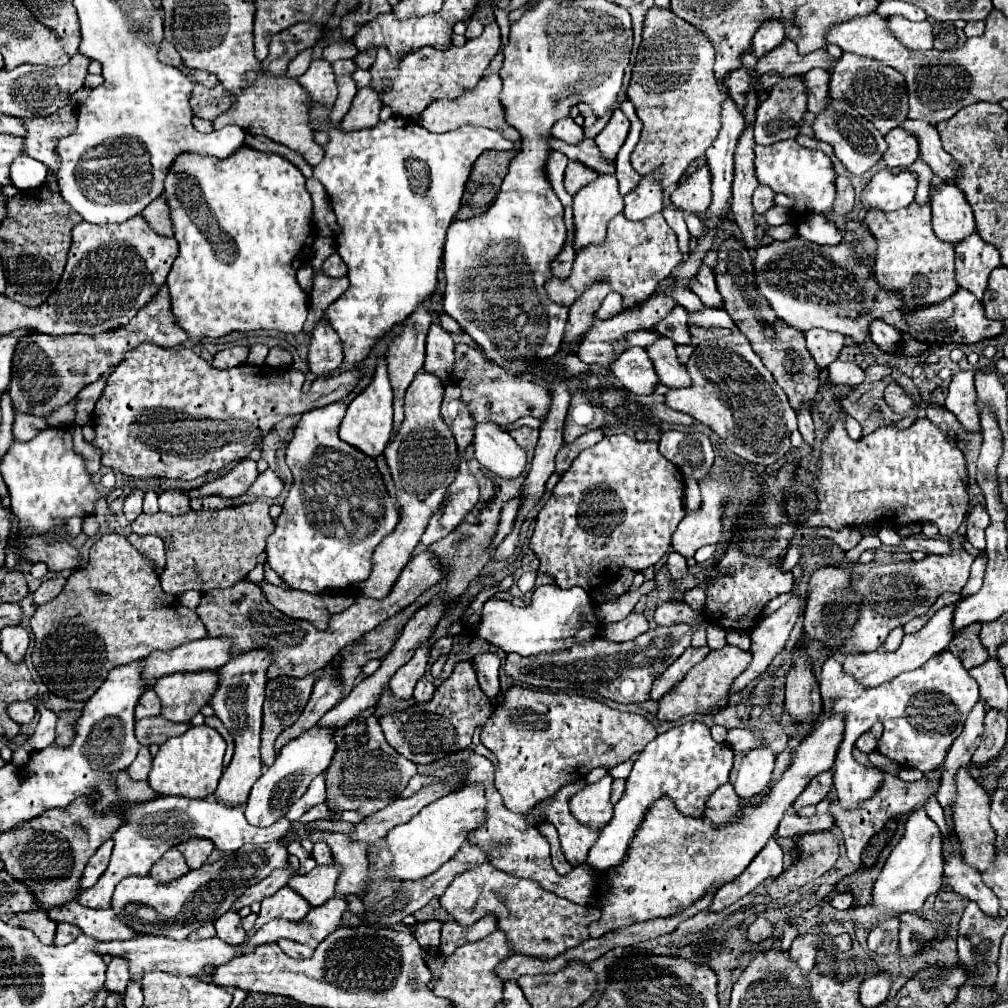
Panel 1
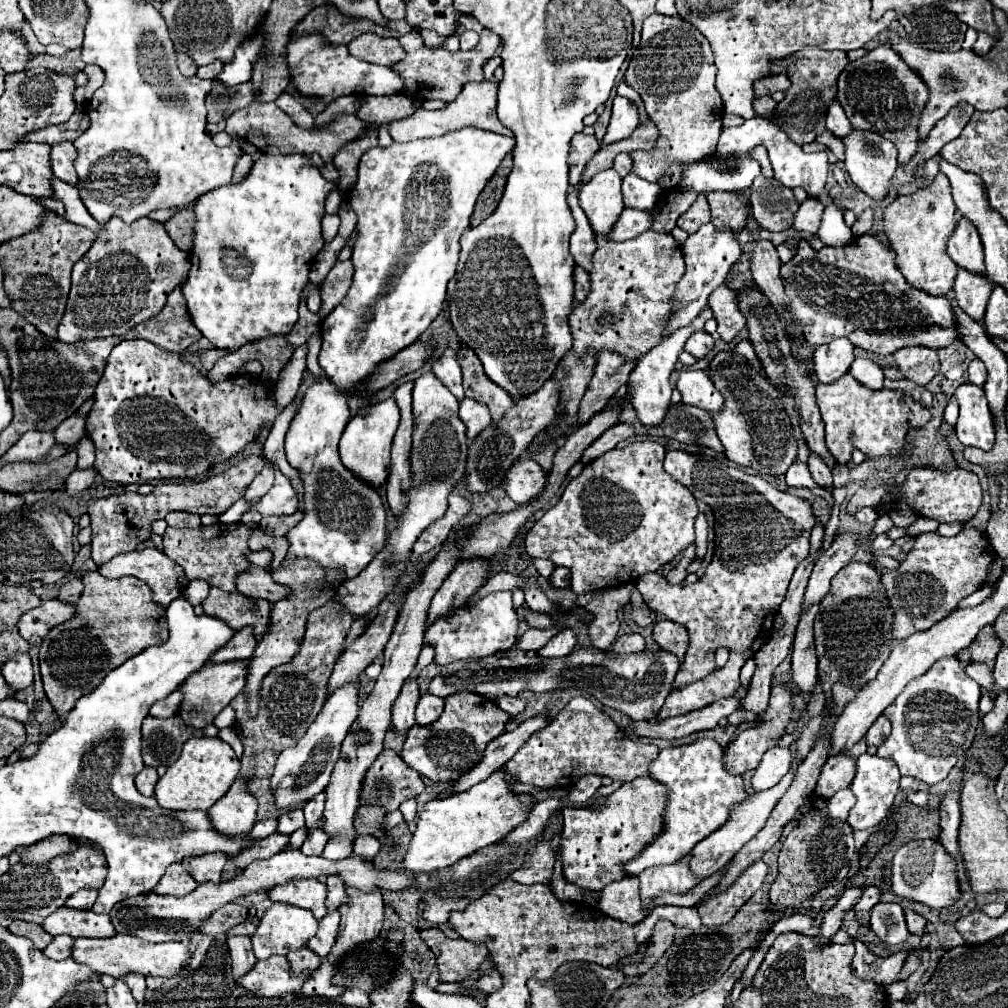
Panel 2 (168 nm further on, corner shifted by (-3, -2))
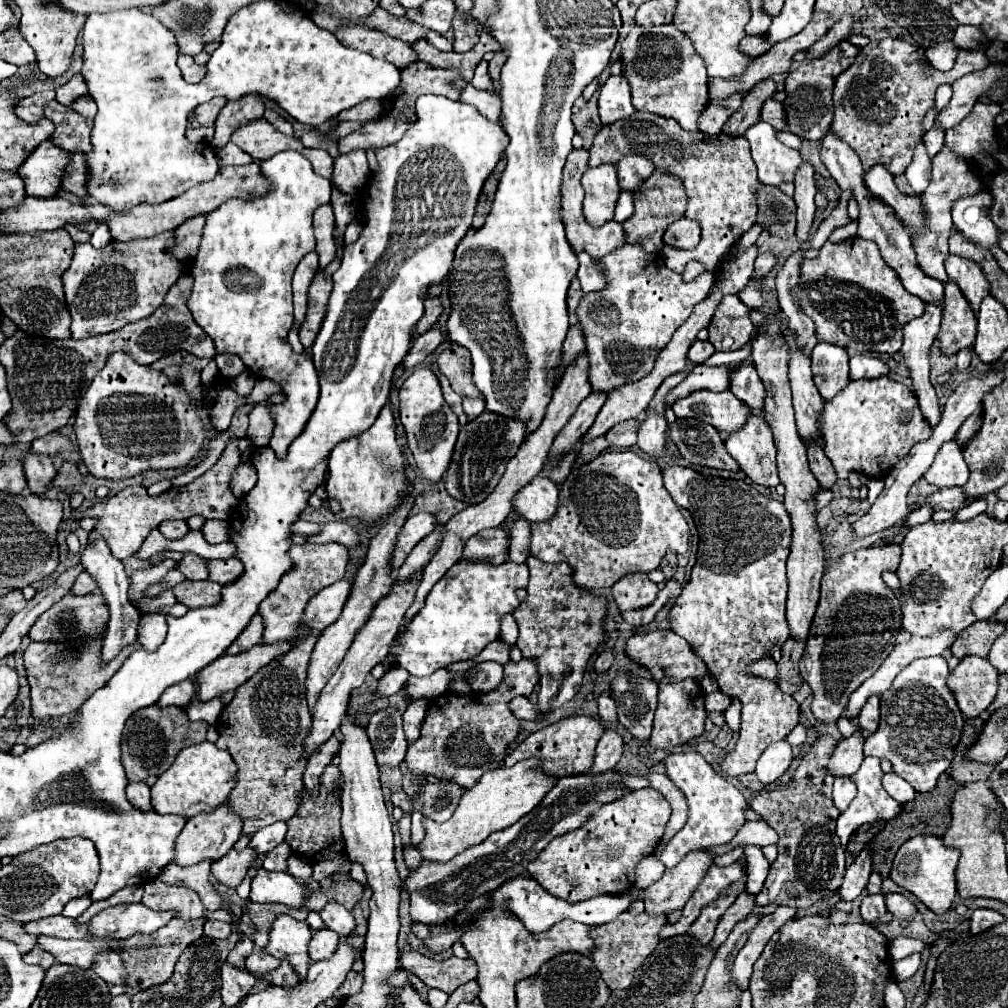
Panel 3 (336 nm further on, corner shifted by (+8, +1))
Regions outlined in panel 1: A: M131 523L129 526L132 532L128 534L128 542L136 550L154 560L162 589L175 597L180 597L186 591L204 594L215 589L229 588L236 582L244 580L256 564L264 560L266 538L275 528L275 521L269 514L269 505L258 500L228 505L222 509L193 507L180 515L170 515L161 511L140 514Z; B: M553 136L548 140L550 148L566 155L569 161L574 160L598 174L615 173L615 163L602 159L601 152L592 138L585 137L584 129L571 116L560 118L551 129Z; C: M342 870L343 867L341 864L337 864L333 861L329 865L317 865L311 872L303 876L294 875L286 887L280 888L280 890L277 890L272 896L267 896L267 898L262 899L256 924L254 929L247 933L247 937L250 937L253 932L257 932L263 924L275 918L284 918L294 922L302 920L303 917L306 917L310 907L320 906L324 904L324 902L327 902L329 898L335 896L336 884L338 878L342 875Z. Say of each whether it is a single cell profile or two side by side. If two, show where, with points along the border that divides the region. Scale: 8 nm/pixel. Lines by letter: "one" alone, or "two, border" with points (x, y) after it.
A: two, border (132, 532), (155, 534), (163, 541), (164, 565), (160, 570), (160, 574)
B: two, border (553, 137), (560, 137), (565, 142), (570, 143), (584, 137)
C: two, border (287, 885), (297, 891), (311, 906)

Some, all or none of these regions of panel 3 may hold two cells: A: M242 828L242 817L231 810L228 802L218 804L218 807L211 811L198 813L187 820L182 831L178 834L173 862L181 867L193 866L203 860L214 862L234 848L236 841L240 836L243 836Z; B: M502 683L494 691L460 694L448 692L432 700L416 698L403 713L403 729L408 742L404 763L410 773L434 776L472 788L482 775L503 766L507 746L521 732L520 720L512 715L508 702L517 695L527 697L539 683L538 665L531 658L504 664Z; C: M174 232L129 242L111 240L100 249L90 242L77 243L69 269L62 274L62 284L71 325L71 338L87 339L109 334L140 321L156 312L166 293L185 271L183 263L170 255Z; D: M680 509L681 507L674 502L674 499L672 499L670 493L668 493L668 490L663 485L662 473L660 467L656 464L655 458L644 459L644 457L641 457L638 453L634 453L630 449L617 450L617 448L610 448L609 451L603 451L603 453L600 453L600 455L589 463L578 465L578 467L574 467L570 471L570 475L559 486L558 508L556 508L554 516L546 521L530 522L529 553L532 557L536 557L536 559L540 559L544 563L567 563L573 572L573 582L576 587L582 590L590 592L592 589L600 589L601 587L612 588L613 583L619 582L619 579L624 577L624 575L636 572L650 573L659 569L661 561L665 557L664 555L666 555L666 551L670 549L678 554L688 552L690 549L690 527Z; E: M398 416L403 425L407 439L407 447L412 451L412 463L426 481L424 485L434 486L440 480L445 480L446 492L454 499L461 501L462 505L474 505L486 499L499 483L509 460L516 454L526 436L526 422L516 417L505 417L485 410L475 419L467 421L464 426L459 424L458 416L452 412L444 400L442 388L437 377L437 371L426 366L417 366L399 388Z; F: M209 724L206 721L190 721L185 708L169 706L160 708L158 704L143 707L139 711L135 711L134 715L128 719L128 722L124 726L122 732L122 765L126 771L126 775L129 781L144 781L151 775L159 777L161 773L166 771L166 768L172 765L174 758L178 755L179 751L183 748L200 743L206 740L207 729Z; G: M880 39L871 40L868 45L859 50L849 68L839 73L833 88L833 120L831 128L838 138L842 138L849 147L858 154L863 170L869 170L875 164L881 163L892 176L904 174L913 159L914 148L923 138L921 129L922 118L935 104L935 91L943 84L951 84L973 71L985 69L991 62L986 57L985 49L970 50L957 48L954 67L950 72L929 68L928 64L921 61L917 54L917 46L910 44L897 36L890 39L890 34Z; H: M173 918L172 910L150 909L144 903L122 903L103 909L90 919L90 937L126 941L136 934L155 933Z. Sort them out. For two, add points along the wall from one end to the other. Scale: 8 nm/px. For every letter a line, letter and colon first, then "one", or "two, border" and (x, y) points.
A: one
B: two, border (429, 700), (421, 723), (419, 736), (409, 744)
C: one
D: one
E: two, border (460, 425), (451, 459), (443, 479)
F: one
G: one
H: one

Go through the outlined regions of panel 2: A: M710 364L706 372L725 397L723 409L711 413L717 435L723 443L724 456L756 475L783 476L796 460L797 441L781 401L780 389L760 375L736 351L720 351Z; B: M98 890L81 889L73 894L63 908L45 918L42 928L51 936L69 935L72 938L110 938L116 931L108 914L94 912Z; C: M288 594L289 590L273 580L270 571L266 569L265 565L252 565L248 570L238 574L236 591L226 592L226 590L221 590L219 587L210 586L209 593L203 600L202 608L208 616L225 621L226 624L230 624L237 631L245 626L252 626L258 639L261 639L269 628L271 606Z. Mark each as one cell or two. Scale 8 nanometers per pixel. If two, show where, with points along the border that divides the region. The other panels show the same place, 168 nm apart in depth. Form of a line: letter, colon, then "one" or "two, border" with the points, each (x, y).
A: one
B: two, border (66, 905), (73, 909), (91, 910)
C: two, border (236, 591), (240, 591), (249, 597), (264, 598), (271, 605)

